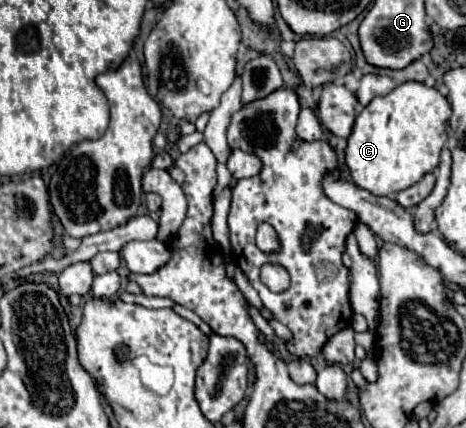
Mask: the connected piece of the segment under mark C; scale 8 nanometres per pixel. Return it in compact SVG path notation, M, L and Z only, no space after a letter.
M418 81L402 83L388 95L374 97L356 117L348 137L344 161L350 179L374 195L392 195L414 185L438 165L440 149L448 139L450 115L446 97Z

